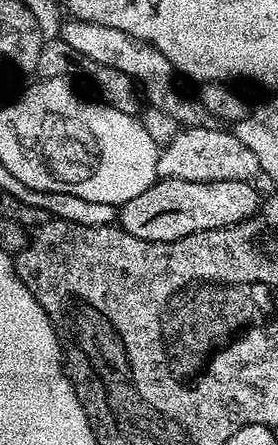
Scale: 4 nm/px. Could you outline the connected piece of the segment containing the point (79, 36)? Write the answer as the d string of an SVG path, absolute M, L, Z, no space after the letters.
M74 18L64 19L64 24L57 32L58 39L65 42L65 46L73 46L77 54L85 54L85 58L93 58L93 62L101 62L101 66L113 66L113 70L121 70L130 80L141 89L141 96L150 107L163 111L168 118L185 128L213 128L217 121L205 110L205 106L194 95L186 96L179 89L175 67L163 57L161 52L145 44L142 40L135 40L121 30L113 30L113 26L101 26L97 22L85 22Z

